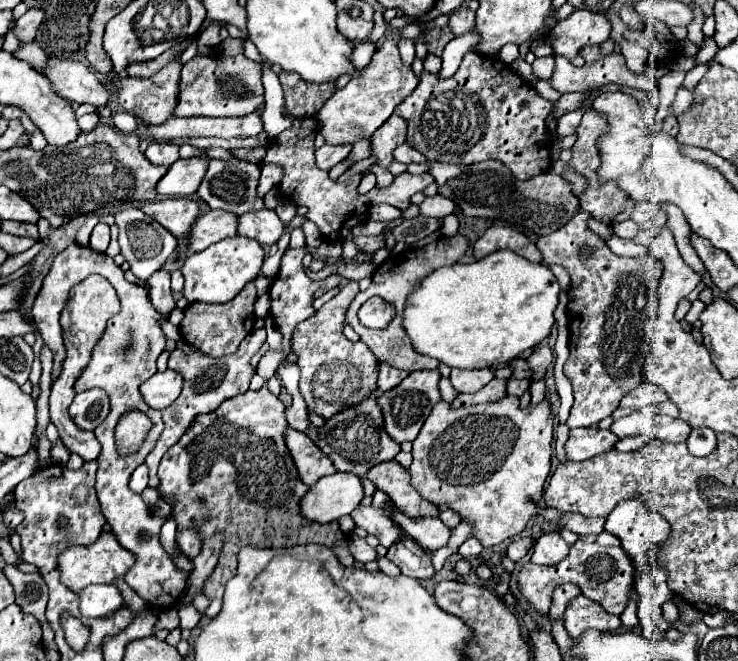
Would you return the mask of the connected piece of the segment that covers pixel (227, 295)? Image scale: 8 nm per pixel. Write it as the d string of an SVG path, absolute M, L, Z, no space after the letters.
M242 235L222 239L216 245L186 257L182 265L182 275L186 279L184 297L190 303L196 301L226 303L234 295L238 295L246 283L254 281L260 275L262 263L264 263L264 249L260 243L256 243L256 239L244 239Z

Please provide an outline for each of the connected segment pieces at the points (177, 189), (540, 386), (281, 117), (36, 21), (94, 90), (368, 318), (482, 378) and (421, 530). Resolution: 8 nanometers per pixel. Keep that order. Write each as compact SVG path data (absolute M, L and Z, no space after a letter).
M192 157L192 159L178 159L168 173L158 181L156 195L162 197L188 197L196 193L204 173L206 173L208 159L206 157Z
M536 381L536 383L532 383L532 385L530 385L530 397L532 397L530 403L532 403L532 405L536 405L538 401L542 403L542 400L545 398L545 393L545 381Z
M272 69L264 71L262 83L264 83L264 89L266 89L266 105L264 105L264 111L262 111L264 131L270 135L270 139L274 139L282 131L290 129L296 117L292 117L290 111L284 107L284 89L278 81L278 75Z
M28 9L18 21L16 21L16 37L22 39L24 43L32 43L38 35L40 23L44 21L44 11L42 9Z
M50 59L46 77L52 81L52 87L58 95L76 103L92 103L98 107L106 105L112 97L112 91L108 91L108 87L104 87L80 61Z
M372 297L360 307L358 317L364 327L384 329L390 323L390 319L394 317L394 307L380 297Z
M452 369L450 373L450 383L458 393L476 393L480 391L494 373L490 369L476 369L476 371L466 371L466 369Z
M394 507L394 521L404 529L404 533L408 533L412 539L416 539L430 553L448 545L450 529L438 517L408 519L402 511L398 511Z

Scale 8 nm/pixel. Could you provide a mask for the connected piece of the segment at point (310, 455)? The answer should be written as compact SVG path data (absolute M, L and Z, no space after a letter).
M288 427L284 437L286 437L286 447L292 455L292 461L296 463L298 475L306 485L316 483L324 475L336 473L334 463L310 441L308 435Z

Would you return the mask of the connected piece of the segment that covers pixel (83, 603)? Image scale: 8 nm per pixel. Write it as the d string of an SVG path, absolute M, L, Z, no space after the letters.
M90 585L80 593L80 613L84 617L104 617L122 603L124 597L116 585Z

